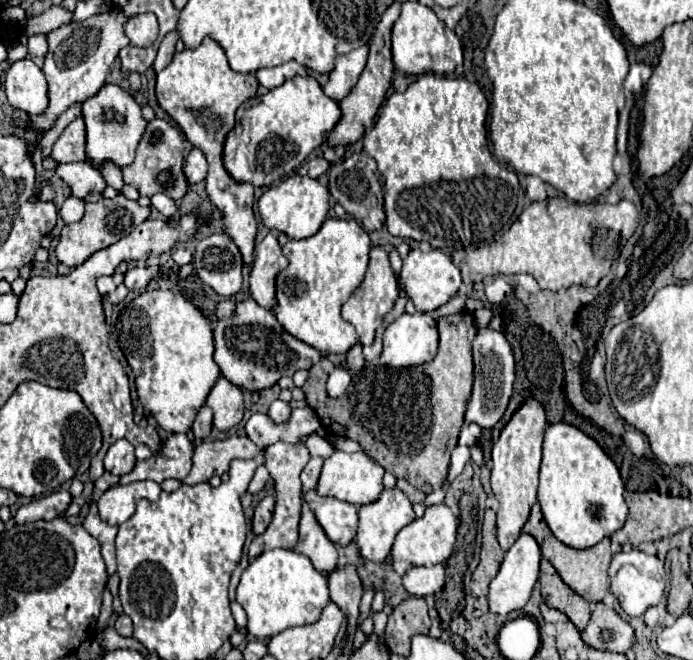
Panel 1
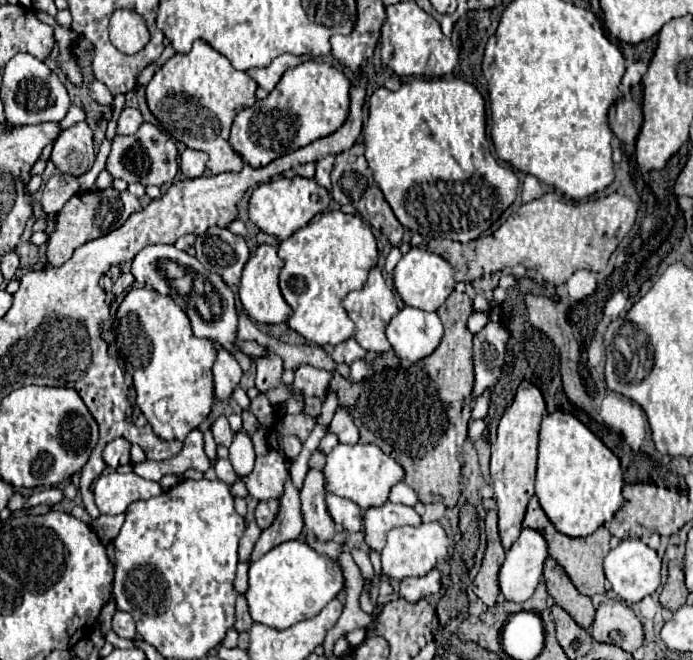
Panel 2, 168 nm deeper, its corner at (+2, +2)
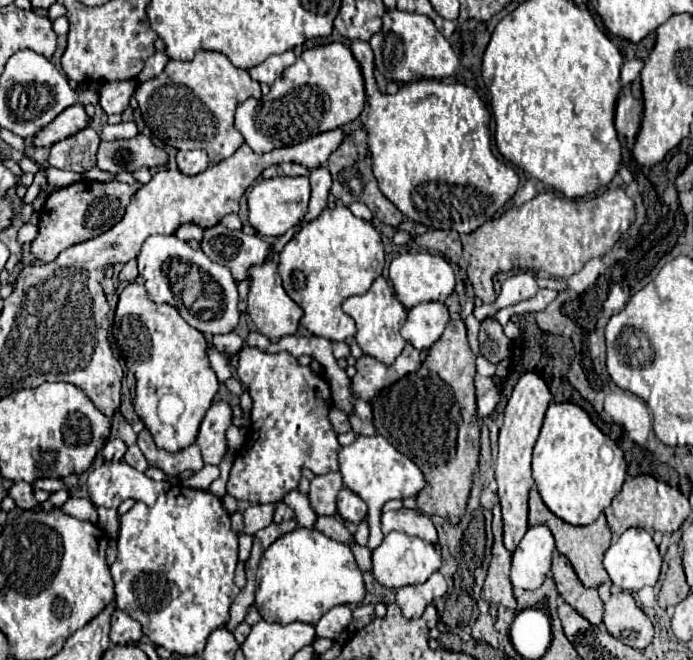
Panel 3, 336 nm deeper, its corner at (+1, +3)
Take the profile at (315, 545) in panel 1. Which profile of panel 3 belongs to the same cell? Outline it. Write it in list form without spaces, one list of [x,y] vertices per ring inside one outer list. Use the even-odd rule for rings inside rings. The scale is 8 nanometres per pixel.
[[[337,471],[315,477],[311,481],[311,487],[307,493],[313,511],[319,517],[335,515],[335,499],[341,489],[343,489],[343,481],[341,481],[341,473],[337,473]]]

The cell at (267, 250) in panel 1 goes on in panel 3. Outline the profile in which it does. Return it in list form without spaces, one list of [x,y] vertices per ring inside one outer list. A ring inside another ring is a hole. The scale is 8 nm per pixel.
[[[265,259],[261,265],[253,265],[249,269],[249,281],[251,281],[249,299],[247,299],[249,317],[255,323],[255,327],[259,329],[259,333],[267,335],[269,339],[293,335],[297,331],[297,325],[299,325],[303,311],[299,309],[299,305],[295,305],[295,301],[281,287],[281,275],[279,275],[277,259]]]

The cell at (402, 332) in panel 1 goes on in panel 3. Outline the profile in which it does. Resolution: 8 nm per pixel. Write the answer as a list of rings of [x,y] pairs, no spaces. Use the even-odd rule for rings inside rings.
[[[419,303],[407,311],[407,321],[401,327],[401,337],[417,351],[429,349],[449,321],[449,313],[443,303]]]

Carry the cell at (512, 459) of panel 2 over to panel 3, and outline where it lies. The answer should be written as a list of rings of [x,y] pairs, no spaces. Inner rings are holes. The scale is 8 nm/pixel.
[[[525,373],[517,385],[513,387],[513,395],[505,407],[503,413],[503,425],[499,431],[499,453],[495,461],[495,479],[499,485],[499,501],[503,509],[503,543],[509,551],[513,551],[519,541],[523,539],[527,525],[527,495],[533,487],[531,479],[531,453],[533,445],[539,437],[539,429],[547,411],[547,405],[551,401],[551,393],[545,385],[545,381],[535,373]]]

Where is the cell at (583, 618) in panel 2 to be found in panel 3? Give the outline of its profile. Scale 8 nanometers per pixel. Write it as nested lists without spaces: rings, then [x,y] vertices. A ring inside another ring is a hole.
[[[555,551],[551,573],[557,585],[559,595],[563,597],[565,603],[569,603],[581,617],[585,617],[591,625],[599,625],[603,617],[603,603],[597,595],[597,589],[587,589],[583,583],[577,579],[571,563],[567,557]]]

